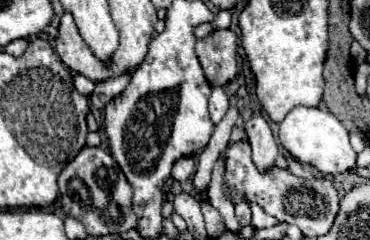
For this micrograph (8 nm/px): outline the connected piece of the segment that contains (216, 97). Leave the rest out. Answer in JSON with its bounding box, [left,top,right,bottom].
[208,87,228,123]

